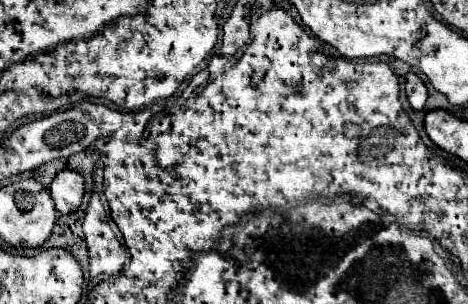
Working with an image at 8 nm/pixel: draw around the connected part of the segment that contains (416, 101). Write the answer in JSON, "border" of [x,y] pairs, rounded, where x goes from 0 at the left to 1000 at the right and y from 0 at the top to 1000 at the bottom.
{"border":[[[874,240],[865,293],[870,293],[870,319],[874,319],[878,352],[900,365],[908,352],[908,332],[912,332],[912,286],[908,286],[908,273],[887,240]]]}

